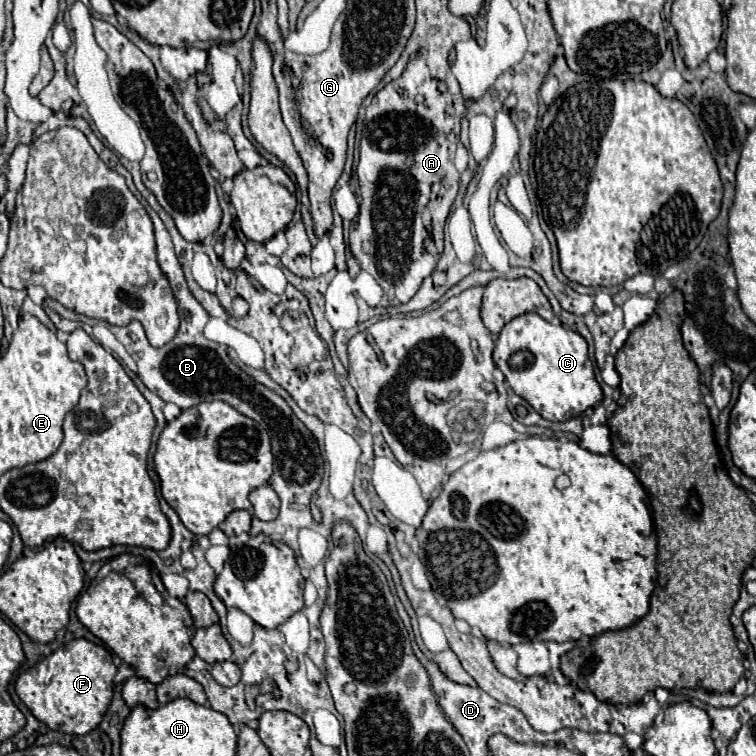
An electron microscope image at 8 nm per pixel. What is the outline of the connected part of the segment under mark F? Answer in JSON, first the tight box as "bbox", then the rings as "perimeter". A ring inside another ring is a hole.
{"bbox":[16,639,116,735],"perimeter":[[[72,639],[68,645],[44,657],[16,679],[16,693],[32,715],[54,731],[86,735],[100,725],[114,693],[116,665],[112,653],[88,639]]]}

